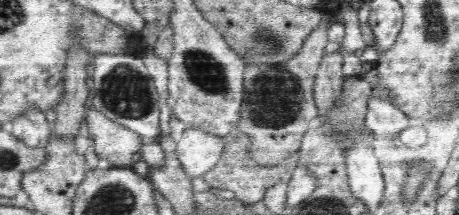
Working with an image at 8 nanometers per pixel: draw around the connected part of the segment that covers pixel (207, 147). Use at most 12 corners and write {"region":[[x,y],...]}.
{"region":[[188,128],[176,154],[188,177],[218,164],[224,140]]}

